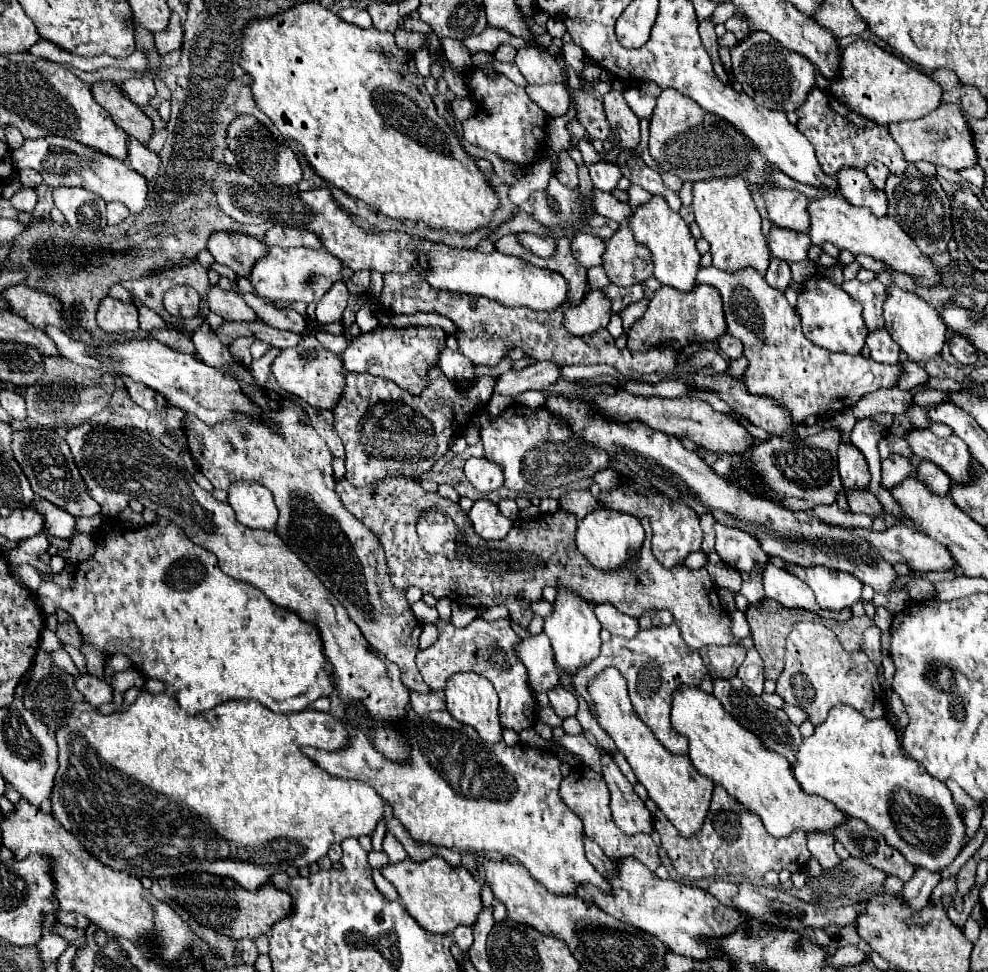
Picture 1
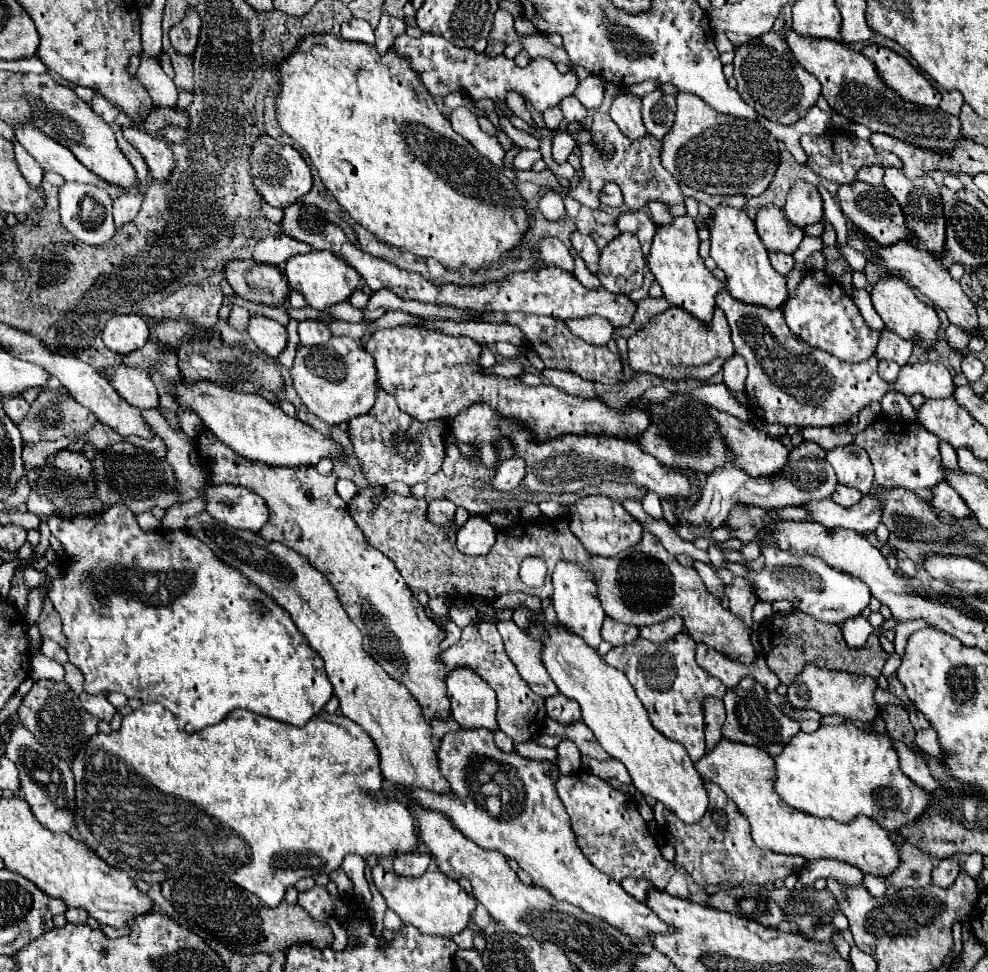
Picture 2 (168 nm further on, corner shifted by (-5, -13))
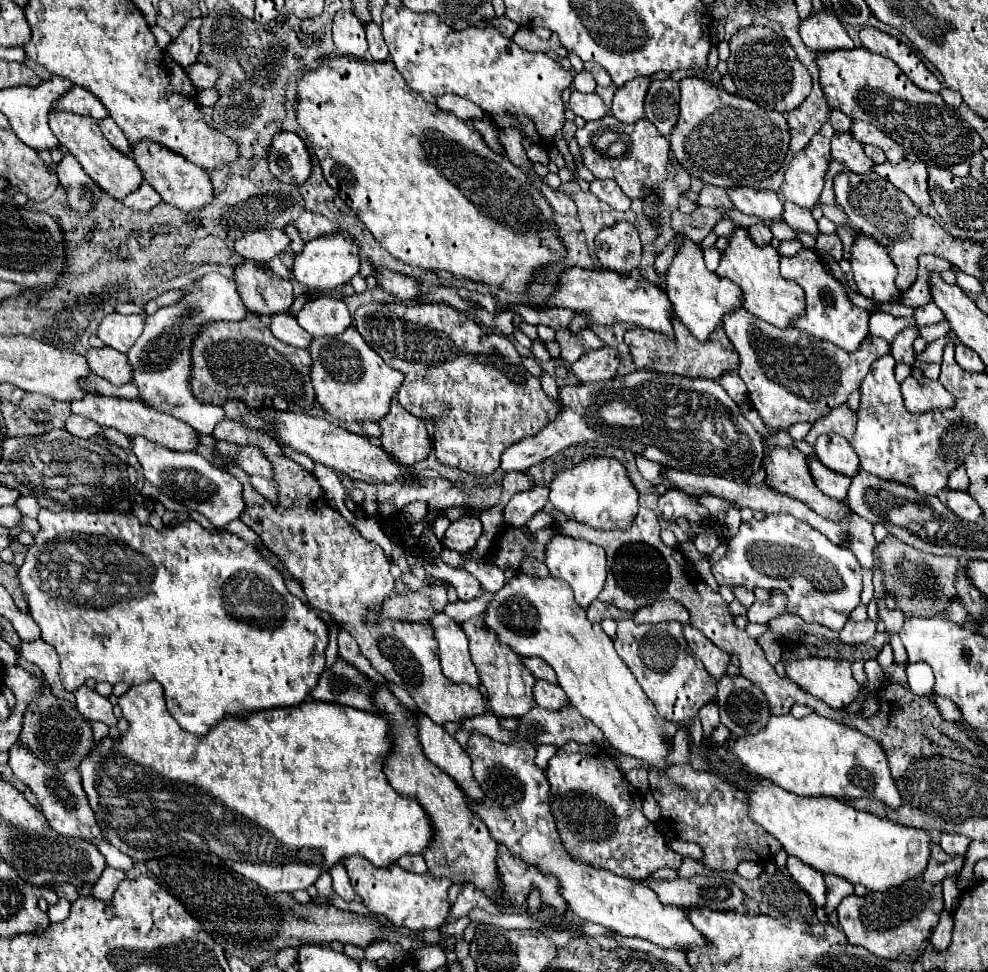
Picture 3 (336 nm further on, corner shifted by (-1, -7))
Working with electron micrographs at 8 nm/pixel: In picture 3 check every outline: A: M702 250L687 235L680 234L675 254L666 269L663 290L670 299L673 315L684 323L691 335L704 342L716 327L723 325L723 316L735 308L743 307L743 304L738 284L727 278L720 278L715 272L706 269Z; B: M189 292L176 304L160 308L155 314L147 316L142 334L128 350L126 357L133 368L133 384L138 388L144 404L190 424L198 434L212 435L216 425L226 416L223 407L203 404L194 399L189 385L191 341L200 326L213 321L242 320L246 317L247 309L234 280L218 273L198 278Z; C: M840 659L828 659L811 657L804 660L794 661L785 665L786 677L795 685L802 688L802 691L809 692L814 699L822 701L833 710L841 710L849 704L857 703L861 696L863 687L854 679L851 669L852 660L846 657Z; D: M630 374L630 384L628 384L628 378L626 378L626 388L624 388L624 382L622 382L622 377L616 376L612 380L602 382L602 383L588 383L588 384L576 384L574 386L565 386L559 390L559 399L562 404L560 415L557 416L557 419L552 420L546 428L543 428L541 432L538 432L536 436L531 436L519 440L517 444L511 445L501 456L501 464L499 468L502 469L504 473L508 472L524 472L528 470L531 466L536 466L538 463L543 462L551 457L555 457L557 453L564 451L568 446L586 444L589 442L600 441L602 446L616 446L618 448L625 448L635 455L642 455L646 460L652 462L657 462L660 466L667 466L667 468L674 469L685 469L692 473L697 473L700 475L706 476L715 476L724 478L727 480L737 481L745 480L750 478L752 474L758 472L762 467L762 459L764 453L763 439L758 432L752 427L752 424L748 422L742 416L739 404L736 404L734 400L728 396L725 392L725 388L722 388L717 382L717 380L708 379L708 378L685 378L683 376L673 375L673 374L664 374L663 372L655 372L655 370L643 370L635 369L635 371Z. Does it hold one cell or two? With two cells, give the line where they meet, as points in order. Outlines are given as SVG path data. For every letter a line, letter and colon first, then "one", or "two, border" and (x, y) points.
A: one
B: one
C: one
D: one

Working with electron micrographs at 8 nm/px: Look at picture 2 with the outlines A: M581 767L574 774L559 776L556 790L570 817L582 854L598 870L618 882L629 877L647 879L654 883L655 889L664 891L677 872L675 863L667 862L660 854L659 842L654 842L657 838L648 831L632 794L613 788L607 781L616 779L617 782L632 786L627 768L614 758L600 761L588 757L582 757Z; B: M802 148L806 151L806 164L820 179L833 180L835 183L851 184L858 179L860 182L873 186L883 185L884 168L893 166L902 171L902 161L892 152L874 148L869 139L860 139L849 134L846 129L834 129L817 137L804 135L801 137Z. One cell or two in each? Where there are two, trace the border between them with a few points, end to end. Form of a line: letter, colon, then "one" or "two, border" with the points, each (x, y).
A: two, border (582, 768), (594, 773), (606, 780)
B: two, border (883, 168), (876, 164), (863, 166), (855, 174), (855, 178)

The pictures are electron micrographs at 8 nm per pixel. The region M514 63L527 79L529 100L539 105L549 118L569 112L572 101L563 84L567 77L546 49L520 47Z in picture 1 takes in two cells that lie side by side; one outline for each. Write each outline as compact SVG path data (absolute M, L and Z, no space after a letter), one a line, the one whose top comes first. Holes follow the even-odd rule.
M523 46L514 61L528 84L563 83L567 77L546 49Z
M563 83L528 84L526 93L529 100L539 105L549 118L566 115L572 104Z

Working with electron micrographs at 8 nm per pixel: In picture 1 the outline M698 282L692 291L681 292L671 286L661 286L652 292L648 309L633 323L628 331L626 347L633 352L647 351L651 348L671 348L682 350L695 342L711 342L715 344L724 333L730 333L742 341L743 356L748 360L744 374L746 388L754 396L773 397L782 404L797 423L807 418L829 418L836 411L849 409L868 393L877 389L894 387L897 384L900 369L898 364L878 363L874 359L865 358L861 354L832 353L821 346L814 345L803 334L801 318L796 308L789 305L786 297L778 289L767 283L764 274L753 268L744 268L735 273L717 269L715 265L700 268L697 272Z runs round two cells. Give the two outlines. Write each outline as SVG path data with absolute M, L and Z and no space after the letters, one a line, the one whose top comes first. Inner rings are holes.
M711 265L707 268L700 268L696 280L698 283L717 288L722 297L727 323L726 333L730 333L733 337L737 337L737 340L742 341L743 356L748 360L748 367L744 374L746 388L754 396L773 397L778 404L782 404L786 408L797 423L801 423L809 417L815 420L829 418L836 411L852 408L863 395L873 393L877 389L896 386L900 374L898 364L878 363L861 354L832 353L809 341L803 334L801 318L799 318L796 308L789 305L789 301L780 290L774 289L767 283L764 274L756 272L753 268L744 268L735 273L729 273Z
M698 283L692 291L681 292L671 286L661 286L652 292L648 309L633 323L628 331L626 347L633 352L651 348L682 350L695 342L715 344L727 332L722 297L712 285Z

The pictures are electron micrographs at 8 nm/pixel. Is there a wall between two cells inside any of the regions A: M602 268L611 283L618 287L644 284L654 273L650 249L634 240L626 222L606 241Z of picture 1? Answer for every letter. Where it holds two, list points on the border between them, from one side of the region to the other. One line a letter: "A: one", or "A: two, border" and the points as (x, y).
A: one

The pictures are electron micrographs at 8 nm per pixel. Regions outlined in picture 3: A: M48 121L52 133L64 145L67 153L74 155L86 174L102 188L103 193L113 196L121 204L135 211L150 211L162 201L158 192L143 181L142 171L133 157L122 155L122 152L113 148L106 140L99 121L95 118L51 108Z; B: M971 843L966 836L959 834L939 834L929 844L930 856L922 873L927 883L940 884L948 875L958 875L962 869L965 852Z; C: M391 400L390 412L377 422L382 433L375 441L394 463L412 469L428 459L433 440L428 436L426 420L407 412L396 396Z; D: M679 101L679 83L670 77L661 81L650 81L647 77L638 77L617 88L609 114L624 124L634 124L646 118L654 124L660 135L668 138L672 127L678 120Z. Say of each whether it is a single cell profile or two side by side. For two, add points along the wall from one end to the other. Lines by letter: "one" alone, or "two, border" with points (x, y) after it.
A: two, border (143, 181), (138, 187), (118, 200)
B: two, border (937, 839), (939, 846), (946, 853), (964, 855)
C: one
D: two, border (651, 81), (643, 100), (645, 117)

